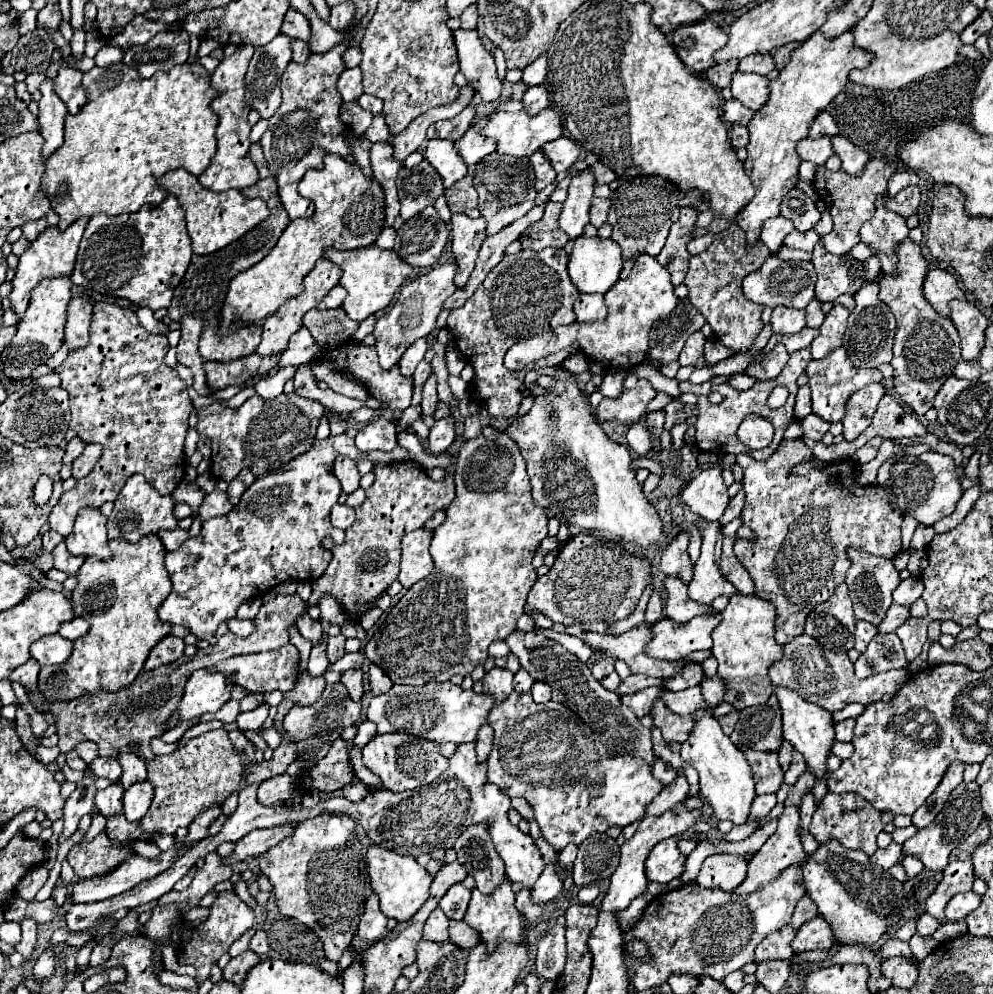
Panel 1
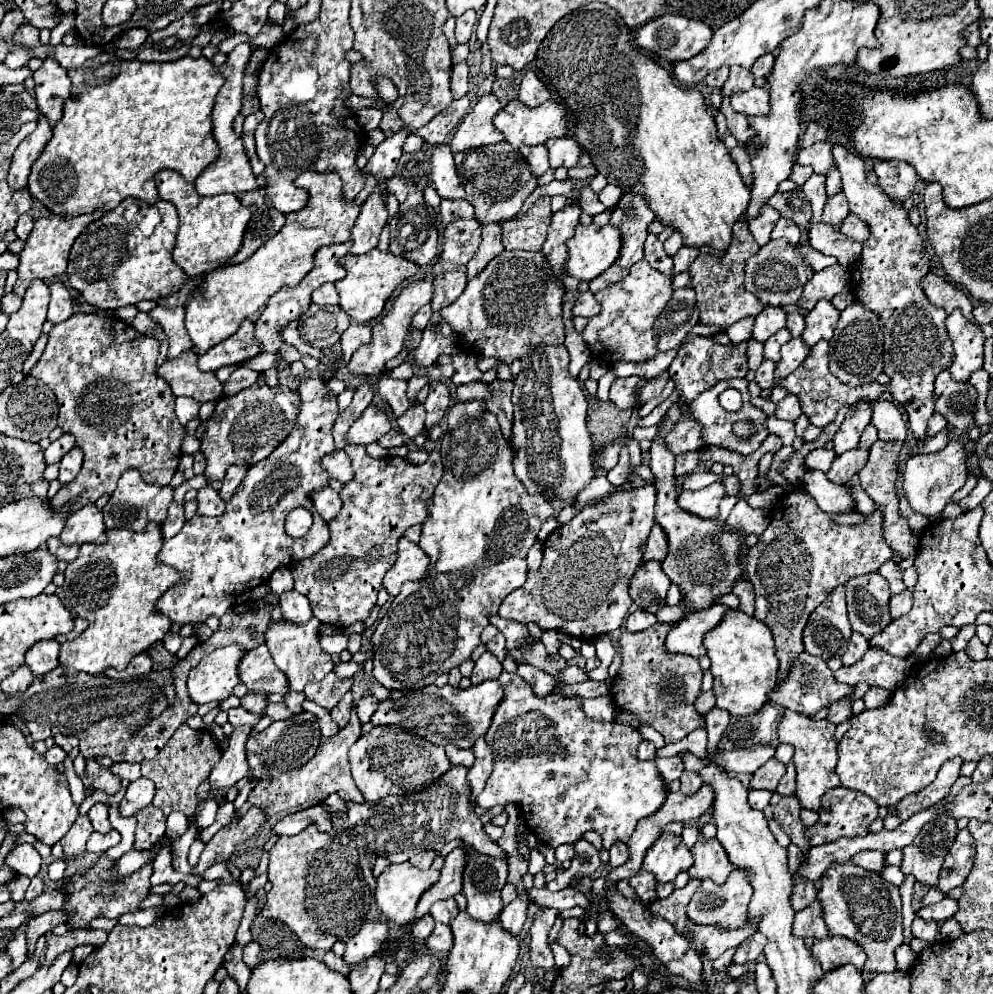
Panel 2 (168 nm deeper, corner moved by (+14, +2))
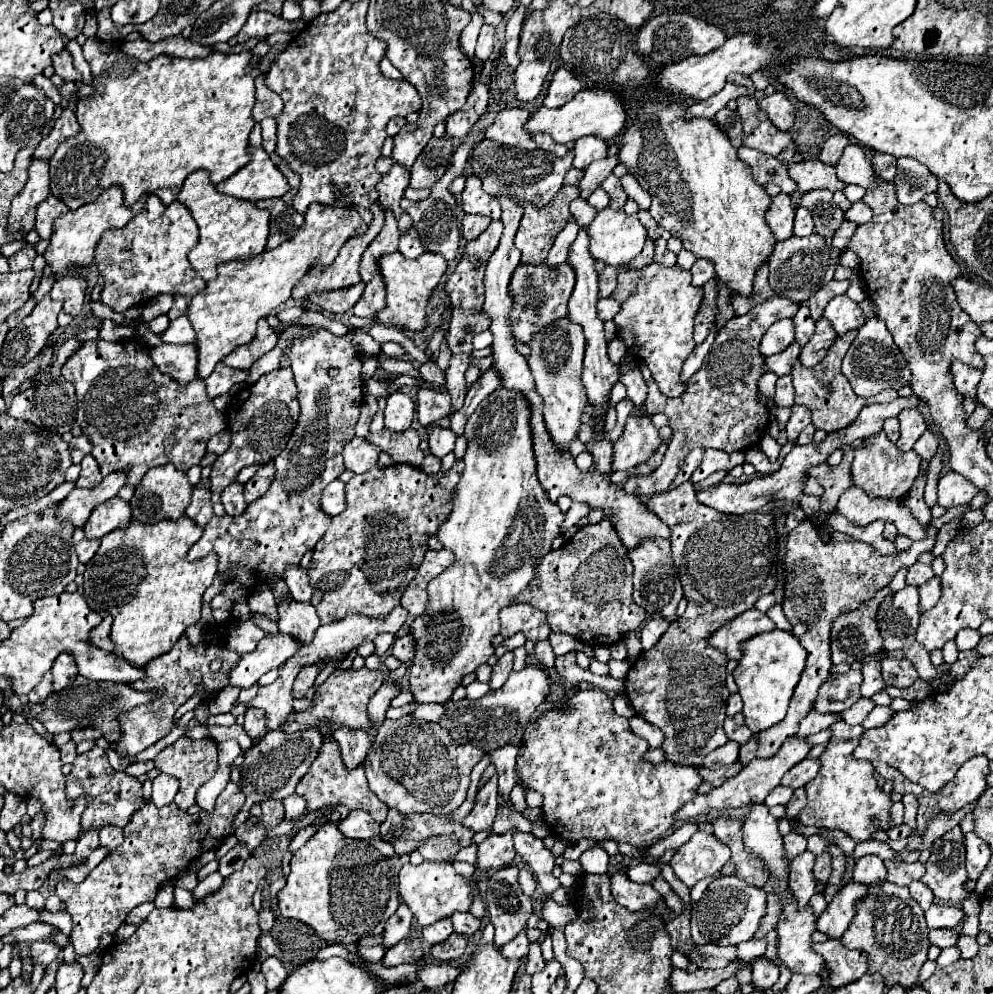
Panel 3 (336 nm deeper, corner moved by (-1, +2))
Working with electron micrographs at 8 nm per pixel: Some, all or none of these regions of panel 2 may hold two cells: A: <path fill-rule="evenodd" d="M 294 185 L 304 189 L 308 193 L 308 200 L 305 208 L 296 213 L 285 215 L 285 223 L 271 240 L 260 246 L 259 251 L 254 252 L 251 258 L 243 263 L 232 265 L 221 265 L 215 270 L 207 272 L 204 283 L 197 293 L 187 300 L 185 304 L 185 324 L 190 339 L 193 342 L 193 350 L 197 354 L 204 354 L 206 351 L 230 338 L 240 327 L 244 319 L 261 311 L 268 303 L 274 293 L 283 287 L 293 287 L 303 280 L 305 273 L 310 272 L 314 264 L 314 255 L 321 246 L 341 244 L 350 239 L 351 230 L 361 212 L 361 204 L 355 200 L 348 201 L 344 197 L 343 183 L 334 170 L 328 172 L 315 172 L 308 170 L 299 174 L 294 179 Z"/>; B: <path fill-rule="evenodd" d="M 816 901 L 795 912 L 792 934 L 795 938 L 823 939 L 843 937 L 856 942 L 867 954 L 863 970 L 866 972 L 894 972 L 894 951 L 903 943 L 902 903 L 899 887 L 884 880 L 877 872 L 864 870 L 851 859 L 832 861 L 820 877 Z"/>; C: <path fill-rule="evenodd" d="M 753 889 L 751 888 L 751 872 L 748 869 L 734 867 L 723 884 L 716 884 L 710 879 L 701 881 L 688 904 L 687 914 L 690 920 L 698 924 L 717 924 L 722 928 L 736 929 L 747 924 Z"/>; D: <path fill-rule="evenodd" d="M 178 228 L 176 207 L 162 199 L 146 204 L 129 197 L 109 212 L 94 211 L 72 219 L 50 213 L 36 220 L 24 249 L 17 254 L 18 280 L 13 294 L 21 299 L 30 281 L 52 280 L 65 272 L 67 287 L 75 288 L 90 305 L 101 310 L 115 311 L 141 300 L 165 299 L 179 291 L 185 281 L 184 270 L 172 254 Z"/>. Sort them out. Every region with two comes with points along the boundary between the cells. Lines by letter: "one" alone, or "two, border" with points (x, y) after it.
A: one
B: two, border (816, 902), (820, 904), (820, 914), (827, 928), (828, 936)
C: one
D: two, border (105, 213), (94, 219), (72, 242), (68, 252), (65, 271)

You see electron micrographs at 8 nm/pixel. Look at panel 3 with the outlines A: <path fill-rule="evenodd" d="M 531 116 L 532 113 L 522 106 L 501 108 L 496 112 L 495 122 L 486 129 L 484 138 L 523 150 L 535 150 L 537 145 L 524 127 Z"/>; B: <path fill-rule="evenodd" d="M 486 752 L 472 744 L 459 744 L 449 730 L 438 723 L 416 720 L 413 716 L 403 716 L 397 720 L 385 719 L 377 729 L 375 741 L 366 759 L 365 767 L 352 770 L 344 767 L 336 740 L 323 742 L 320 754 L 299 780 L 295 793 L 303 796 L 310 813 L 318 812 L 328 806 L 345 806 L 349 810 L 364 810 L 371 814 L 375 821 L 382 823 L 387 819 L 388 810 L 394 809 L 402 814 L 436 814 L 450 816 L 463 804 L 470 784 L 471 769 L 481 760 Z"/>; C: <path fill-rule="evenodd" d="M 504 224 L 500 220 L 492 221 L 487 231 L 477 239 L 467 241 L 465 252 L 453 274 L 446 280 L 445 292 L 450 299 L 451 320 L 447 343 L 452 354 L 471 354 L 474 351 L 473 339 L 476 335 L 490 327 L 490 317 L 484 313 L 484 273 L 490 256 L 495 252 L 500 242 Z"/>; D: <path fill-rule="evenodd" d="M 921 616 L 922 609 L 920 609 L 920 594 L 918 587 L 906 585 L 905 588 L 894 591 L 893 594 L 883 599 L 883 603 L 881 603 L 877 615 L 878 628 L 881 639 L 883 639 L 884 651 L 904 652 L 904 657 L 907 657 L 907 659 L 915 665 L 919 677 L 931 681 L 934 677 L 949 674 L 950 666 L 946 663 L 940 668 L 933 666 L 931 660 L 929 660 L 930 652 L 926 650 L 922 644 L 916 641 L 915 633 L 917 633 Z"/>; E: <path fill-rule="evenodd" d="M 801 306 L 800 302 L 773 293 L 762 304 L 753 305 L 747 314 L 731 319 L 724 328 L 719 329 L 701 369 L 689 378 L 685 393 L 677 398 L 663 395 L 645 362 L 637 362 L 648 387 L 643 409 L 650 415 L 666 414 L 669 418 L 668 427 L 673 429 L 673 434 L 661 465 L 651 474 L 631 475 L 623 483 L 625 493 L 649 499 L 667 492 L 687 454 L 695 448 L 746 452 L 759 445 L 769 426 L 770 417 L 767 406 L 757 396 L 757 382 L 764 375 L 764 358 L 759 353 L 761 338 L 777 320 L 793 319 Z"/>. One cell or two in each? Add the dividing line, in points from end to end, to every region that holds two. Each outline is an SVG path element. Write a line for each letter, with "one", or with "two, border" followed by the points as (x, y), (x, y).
A: one
B: two, border (365, 767), (364, 772), (368, 787), (389, 809)
C: one
D: one
E: one

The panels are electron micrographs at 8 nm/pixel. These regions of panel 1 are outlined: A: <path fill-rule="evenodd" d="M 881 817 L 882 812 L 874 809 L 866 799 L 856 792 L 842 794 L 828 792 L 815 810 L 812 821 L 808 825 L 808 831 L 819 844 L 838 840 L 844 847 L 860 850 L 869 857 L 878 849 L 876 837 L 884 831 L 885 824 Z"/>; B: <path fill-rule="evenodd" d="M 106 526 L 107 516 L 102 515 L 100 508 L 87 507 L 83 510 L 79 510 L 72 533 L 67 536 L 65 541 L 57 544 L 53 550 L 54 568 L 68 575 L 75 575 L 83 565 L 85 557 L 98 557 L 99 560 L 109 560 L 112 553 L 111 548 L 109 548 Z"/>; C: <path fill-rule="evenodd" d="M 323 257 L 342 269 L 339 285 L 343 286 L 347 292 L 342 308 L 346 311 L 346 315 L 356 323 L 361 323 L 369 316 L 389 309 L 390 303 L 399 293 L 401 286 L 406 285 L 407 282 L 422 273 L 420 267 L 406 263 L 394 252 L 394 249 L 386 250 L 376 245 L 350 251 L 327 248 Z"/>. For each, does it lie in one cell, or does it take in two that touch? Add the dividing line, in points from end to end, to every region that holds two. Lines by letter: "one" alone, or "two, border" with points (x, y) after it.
A: one
B: two, border (65, 541), (66, 548), (71, 553), (84, 557)
C: one

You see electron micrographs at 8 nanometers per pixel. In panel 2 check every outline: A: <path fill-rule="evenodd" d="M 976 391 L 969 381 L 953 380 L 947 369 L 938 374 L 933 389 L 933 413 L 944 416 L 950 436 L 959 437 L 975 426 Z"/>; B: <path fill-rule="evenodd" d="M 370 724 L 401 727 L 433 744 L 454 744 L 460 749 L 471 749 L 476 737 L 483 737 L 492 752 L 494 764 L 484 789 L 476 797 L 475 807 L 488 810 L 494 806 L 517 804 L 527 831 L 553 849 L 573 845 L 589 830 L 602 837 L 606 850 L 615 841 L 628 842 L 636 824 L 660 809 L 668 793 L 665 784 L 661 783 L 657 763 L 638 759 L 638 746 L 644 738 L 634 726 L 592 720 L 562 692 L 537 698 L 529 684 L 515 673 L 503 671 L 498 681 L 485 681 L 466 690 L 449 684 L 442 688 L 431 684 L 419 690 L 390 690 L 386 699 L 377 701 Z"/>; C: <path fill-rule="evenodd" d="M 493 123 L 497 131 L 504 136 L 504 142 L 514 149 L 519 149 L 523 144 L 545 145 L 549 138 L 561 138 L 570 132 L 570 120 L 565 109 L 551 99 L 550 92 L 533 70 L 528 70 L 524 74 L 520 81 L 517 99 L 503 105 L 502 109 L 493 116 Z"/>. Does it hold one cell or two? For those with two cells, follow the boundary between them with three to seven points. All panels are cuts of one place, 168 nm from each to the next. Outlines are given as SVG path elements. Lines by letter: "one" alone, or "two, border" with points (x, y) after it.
A: one
B: two, border (496, 681), (500, 685), (502, 694), (495, 705), (490, 723), (483, 737)
C: two, border (516, 99), (529, 107), (533, 107), (545, 99), (550, 99)

